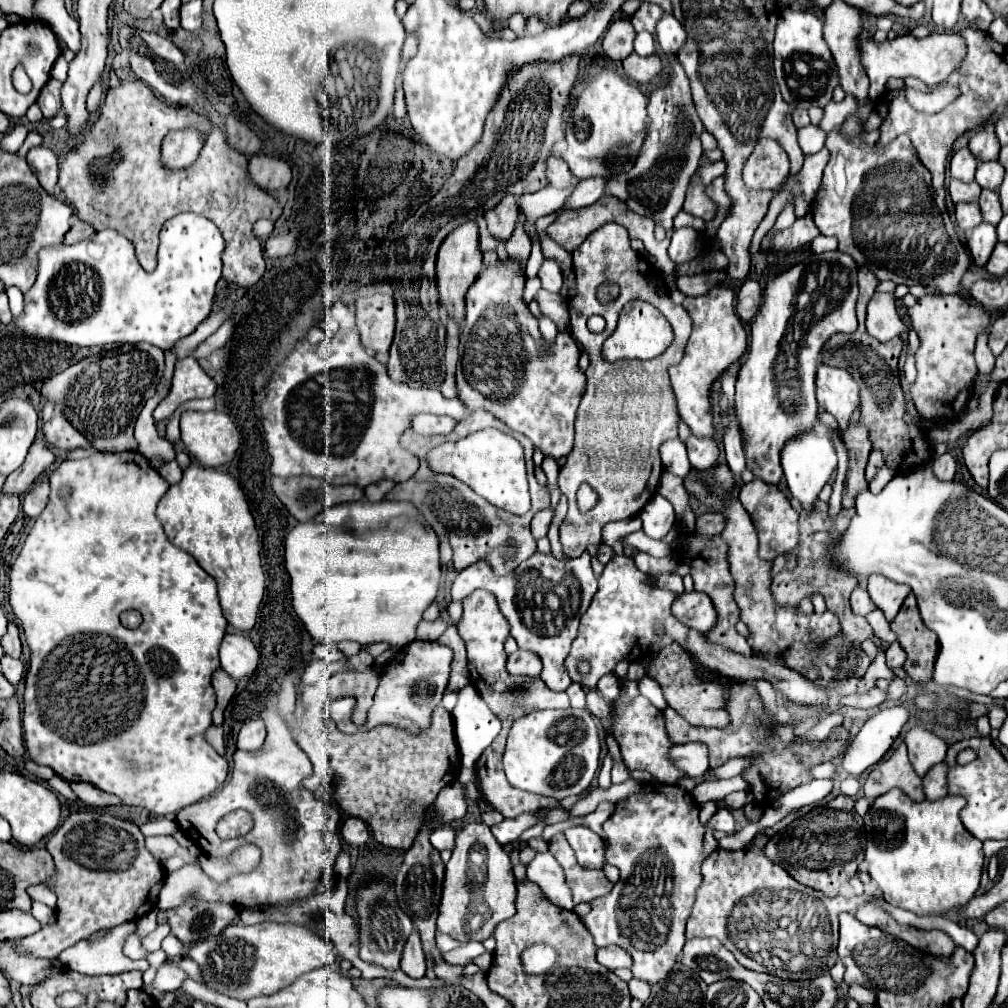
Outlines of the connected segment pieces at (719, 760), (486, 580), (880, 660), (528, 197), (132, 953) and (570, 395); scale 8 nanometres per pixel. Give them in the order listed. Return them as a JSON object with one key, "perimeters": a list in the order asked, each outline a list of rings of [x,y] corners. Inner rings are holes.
{"perimeters":[[[[721,678],[721,682],[729,682],[729,686],[737,686],[737,694],[733,694],[733,698],[729,698],[729,702],[727,702],[727,710],[731,714],[731,724],[721,730],[691,726],[675,710],[665,708],[663,714],[665,714],[665,724],[669,726],[669,738],[673,738],[673,742],[677,742],[677,744],[705,742],[709,746],[709,754],[711,754],[711,768],[721,766],[725,760],[729,760],[733,756],[749,756],[749,754],[759,752],[761,756],[757,758],[753,772],[759,772],[759,776],[765,778],[765,784],[773,792],[771,798],[791,790],[803,782],[809,782],[811,776],[807,774],[807,766],[819,764],[819,762],[825,762],[825,760],[837,756],[843,750],[843,744],[849,740],[847,732],[843,732],[837,742],[827,744],[827,746],[819,746],[819,742],[805,742],[799,746],[791,746],[791,742],[795,740],[793,726],[789,726],[789,724],[779,726],[769,720],[769,714],[765,712],[763,702],[751,682],[737,682],[737,680],[727,680],[727,678]]],[[[535,552],[529,560],[525,560],[505,576],[497,576],[493,568],[485,560],[481,560],[457,574],[451,596],[453,600],[461,600],[479,588],[489,590],[497,596],[499,608],[507,618],[511,636],[517,640],[519,648],[539,654],[539,658],[543,660],[541,680],[545,680],[545,684],[555,692],[567,690],[571,678],[567,676],[563,660],[567,658],[571,642],[577,636],[579,620],[589,608],[593,594],[597,592],[597,578],[591,570],[589,552],[583,552],[573,560],[557,560],[553,554]]],[[[879,648],[879,654],[877,654],[875,662],[867,668],[867,674],[863,676],[863,682],[859,682],[859,686],[857,686],[857,694],[865,694],[865,692],[873,690],[875,682],[879,678],[885,678],[885,680],[893,678],[893,670],[889,670],[887,664],[885,664],[885,648]]],[[[573,176],[571,180],[571,186],[569,188],[545,188],[545,190],[539,190],[539,192],[533,192],[533,194],[525,194],[525,196],[519,196],[517,198],[517,204],[521,206],[521,210],[525,212],[525,216],[529,220],[537,220],[539,216],[545,216],[545,214],[551,214],[555,210],[561,210],[563,204],[567,202],[567,198],[573,194],[573,190],[577,188],[581,180],[577,180]]],[[[133,932],[129,938],[127,938],[127,942],[125,942],[125,954],[129,956],[129,958],[135,958],[135,960],[141,960],[141,958],[147,958],[147,950],[141,946],[141,942],[139,942],[139,938],[137,938],[137,934]]],[[[509,262],[485,268],[465,296],[465,326],[461,328],[457,390],[459,400],[473,410],[487,410],[511,430],[525,434],[543,454],[561,458],[573,448],[573,422],[585,392],[585,374],[577,362],[581,350],[569,332],[559,332],[545,364],[537,360],[541,334],[537,318],[523,304],[525,266]]]]}

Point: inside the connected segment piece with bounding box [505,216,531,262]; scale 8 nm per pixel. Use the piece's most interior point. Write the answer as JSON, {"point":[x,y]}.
{"point":[519,246]}

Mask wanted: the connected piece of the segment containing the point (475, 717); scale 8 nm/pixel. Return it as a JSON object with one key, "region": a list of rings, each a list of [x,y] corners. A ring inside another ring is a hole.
{"region":[[[473,686],[459,690],[457,706],[451,712],[455,726],[455,740],[461,754],[461,764],[473,768],[481,752],[495,740],[501,730],[499,718],[481,702],[481,696]]]}

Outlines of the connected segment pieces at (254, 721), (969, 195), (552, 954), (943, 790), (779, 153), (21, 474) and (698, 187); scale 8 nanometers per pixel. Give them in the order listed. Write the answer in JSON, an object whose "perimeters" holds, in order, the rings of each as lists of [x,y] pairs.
{"perimeters":[[[[255,716],[243,724],[237,738],[237,748],[251,752],[251,750],[259,750],[263,742],[265,742],[265,724],[259,716]]],[[[951,178],[951,182],[949,182],[949,194],[951,194],[951,200],[955,204],[957,202],[977,202],[979,192],[981,192],[981,186],[975,180],[973,182],[961,182],[961,180]]],[[[533,944],[521,956],[527,974],[545,974],[557,964],[557,960],[559,960],[559,952],[549,944]]],[[[939,762],[925,774],[923,790],[927,800],[939,800],[947,796],[947,772],[949,772],[949,766],[945,762]]],[[[761,140],[743,166],[743,182],[755,190],[775,190],[789,176],[787,152],[773,140]]],[[[39,432],[33,446],[29,448],[25,462],[13,474],[7,476],[3,490],[9,490],[9,494],[27,492],[35,484],[35,480],[53,466],[53,462],[55,462],[55,454],[47,448],[43,434]]],[[[695,172],[686,192],[683,210],[701,218],[701,220],[705,220],[705,222],[709,222],[715,216],[715,208],[717,206],[705,196],[705,186],[703,186],[699,174]]]]}

